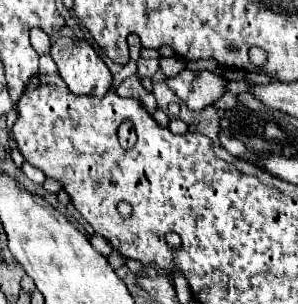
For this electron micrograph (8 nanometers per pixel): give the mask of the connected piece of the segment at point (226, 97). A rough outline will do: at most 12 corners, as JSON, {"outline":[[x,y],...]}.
{"outline":[[227,91],[213,103],[219,111],[227,111],[237,97]]}

